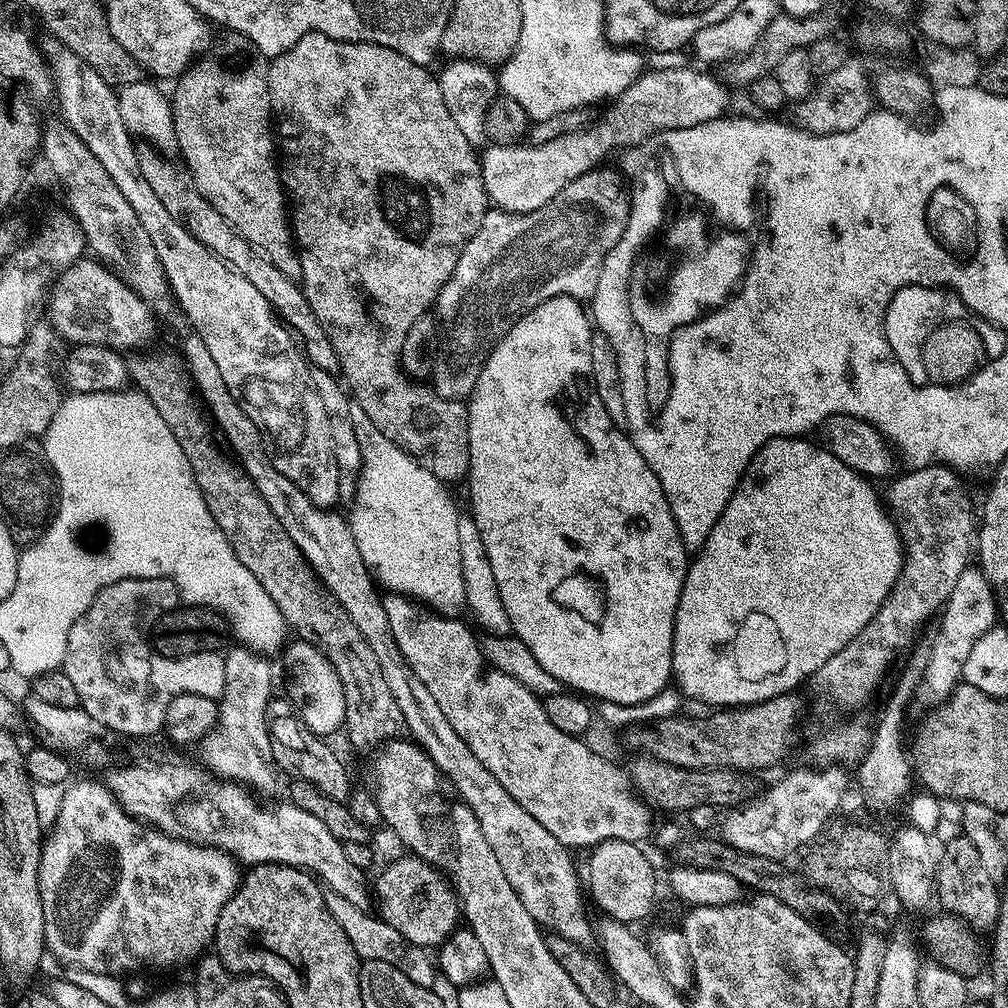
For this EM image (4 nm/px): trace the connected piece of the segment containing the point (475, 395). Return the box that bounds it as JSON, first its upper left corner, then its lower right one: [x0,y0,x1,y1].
[466,296,690,704]

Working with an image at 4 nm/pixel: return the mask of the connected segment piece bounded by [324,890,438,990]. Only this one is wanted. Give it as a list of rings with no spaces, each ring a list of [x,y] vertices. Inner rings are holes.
[[[326,890],[324,901],[327,910],[333,915],[338,926],[342,928],[347,940],[354,948],[356,956],[361,961],[387,962],[396,970],[402,971],[402,974],[405,974],[406,978],[409,978],[410,982],[414,982],[415,985],[429,990],[435,987],[433,984],[435,980],[438,980],[438,972],[433,957],[431,960],[428,956],[430,954],[427,949],[402,938],[402,934],[399,934],[398,930],[385,923],[380,917],[374,914],[368,916],[369,913],[365,909],[354,906],[340,894]]]

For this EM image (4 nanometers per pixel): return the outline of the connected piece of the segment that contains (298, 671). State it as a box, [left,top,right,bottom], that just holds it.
[283,639,346,738]

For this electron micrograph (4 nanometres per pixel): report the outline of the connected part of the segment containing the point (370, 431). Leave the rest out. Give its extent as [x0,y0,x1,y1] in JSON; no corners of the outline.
[350,411,466,614]

